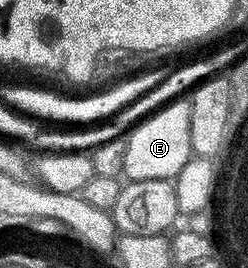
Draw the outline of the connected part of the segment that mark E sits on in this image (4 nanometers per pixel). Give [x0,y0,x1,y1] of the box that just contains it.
[123,98,193,180]

